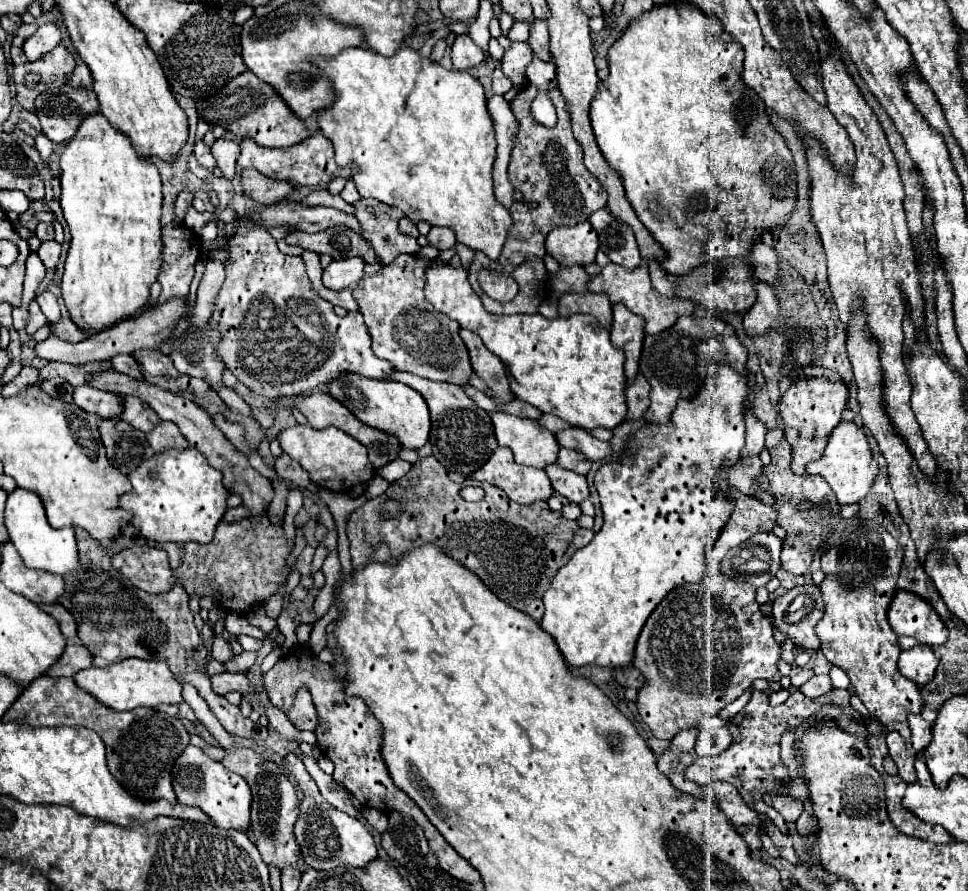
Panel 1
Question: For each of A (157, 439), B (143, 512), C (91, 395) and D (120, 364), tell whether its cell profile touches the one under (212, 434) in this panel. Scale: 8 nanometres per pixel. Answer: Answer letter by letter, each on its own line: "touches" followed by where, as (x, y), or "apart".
A: touches (179, 430)
B: touches (212, 467)
C: touches (101, 389)
D: touches (127, 375)

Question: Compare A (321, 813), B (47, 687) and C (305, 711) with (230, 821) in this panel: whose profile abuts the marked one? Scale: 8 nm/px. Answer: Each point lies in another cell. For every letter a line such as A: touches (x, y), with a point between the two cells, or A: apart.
A: apart
B: touches (171, 771)
C: apart

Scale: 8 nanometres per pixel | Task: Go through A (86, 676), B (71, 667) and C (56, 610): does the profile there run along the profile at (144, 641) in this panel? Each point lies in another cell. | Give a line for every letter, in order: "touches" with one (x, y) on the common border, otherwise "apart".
A: touches (141, 659)
B: touches (90, 653)
C: touches (71, 614)

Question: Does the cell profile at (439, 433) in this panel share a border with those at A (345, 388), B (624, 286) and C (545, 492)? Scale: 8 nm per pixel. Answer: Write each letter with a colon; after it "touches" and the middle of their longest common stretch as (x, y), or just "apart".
A: touches (421, 396)
B: apart
C: touches (484, 464)

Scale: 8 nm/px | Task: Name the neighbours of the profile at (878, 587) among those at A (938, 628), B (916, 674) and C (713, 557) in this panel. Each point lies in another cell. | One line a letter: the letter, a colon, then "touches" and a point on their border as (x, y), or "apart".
A: touches (886, 614)
B: touches (904, 675)
C: apart

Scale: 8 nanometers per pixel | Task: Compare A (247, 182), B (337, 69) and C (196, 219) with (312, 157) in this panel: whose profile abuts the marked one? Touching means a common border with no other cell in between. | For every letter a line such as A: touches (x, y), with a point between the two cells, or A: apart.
A: touches (270, 177)
B: touches (333, 147)
C: apart

